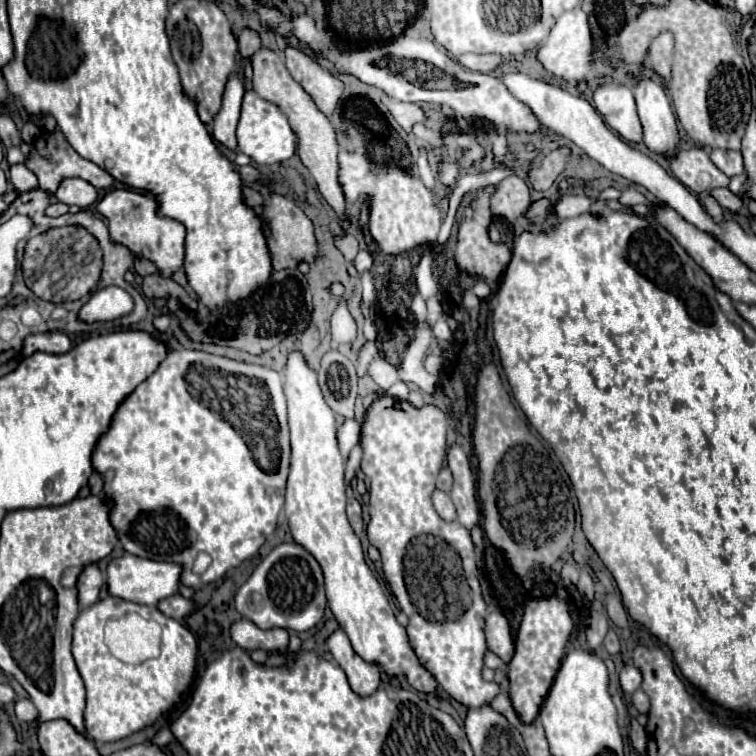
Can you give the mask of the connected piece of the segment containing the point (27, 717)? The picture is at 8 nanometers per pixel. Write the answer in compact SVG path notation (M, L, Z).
M16 698L16 702L14 702L14 712L16 712L16 718L22 720L22 722L32 722L32 720L36 720L36 716L38 716L36 706L34 706L28 698Z

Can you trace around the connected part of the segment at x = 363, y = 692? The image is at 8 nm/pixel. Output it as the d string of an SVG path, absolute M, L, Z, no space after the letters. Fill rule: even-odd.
M338 628L330 638L328 638L328 650L332 652L334 662L346 672L350 688L358 696L370 696L378 690L380 680L380 670L376 664L364 662L350 646L348 636L344 634L342 628Z

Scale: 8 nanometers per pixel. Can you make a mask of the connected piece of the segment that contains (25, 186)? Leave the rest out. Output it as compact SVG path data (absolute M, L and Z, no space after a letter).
M14 164L10 166L10 186L22 194L38 188L38 180L24 164Z

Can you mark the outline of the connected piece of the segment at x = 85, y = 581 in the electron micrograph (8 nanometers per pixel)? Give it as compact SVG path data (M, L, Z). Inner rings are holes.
M88 564L78 576L78 600L98 600L98 592L104 584L98 564Z

